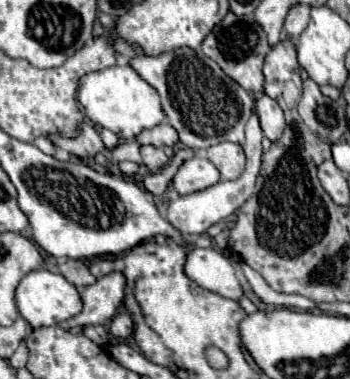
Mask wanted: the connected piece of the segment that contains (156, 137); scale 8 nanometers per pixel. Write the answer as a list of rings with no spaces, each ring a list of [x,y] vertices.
[[[162,123],[162,125],[154,127],[154,129],[142,131],[142,133],[138,135],[138,141],[140,141],[142,145],[150,145],[150,143],[154,143],[156,147],[164,147],[164,145],[174,147],[174,145],[178,143],[178,133],[176,133],[174,127]]]

